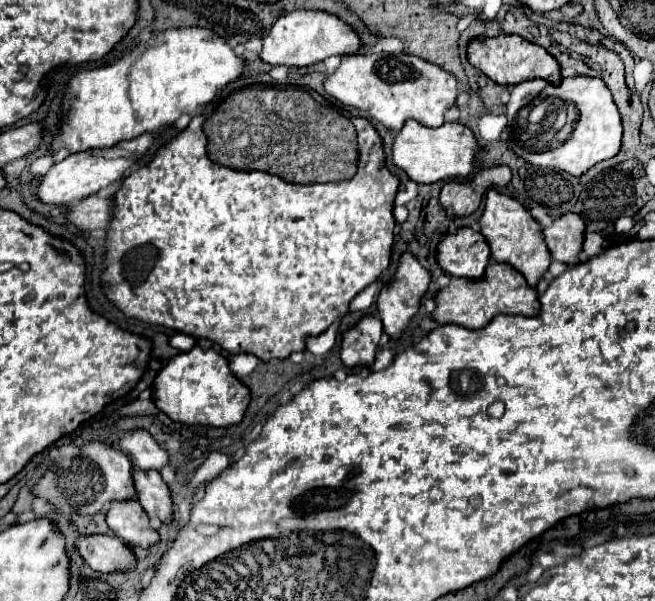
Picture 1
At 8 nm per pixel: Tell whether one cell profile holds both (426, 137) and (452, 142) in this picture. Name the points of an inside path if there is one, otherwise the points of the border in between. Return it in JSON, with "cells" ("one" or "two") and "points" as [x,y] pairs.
{"cells":"one","points":[[438,145]]}

